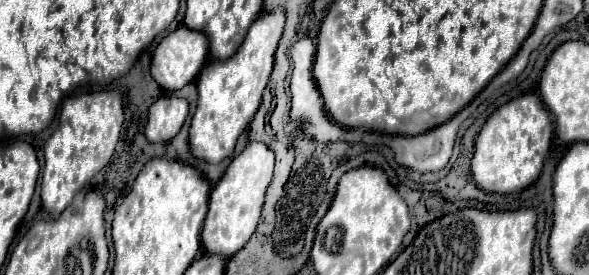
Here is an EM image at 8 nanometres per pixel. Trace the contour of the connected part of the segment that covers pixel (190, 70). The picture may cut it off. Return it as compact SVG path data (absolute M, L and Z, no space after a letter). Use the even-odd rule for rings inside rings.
M179 26L175 32L167 34L159 42L159 46L155 48L153 62L151 62L151 76L157 80L157 84L163 90L169 90L169 92L181 90L191 80L197 78L197 74L201 72L201 68L203 68L203 64L207 60L207 52L209 52L209 42L207 42L205 34L189 30L187 26Z

